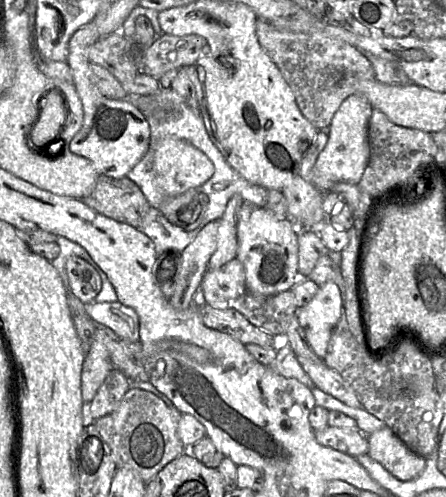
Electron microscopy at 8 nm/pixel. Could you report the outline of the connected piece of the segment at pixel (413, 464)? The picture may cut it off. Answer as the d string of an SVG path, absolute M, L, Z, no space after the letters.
M387 426L368 437L368 455L401 481L418 477L426 467L426 458L411 451Z

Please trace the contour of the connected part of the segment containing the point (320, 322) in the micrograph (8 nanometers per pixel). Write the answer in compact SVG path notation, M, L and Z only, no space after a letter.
M332 281L321 285L313 299L298 309L297 319L305 332L306 340L312 351L322 360L341 314L341 290Z

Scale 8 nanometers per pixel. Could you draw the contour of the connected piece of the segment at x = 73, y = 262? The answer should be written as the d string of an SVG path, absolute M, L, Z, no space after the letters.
M76 256L67 259L65 268L71 292L84 304L94 302L102 288L101 277L95 268Z

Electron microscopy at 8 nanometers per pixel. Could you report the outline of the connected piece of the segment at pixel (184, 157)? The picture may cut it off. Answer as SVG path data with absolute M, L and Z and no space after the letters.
M176 136L158 142L153 168L157 184L171 196L202 185L215 171L214 164L201 150Z

